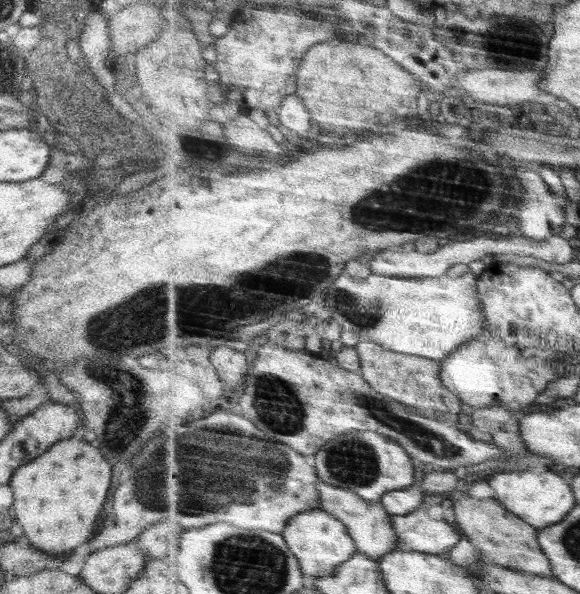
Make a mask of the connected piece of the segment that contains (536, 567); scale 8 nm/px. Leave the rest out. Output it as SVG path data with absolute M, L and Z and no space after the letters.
M468 494L453 504L457 526L481 550L483 562L499 564L518 572L555 578L552 559L549 559L540 542L540 528L525 521L495 498L477 499Z

